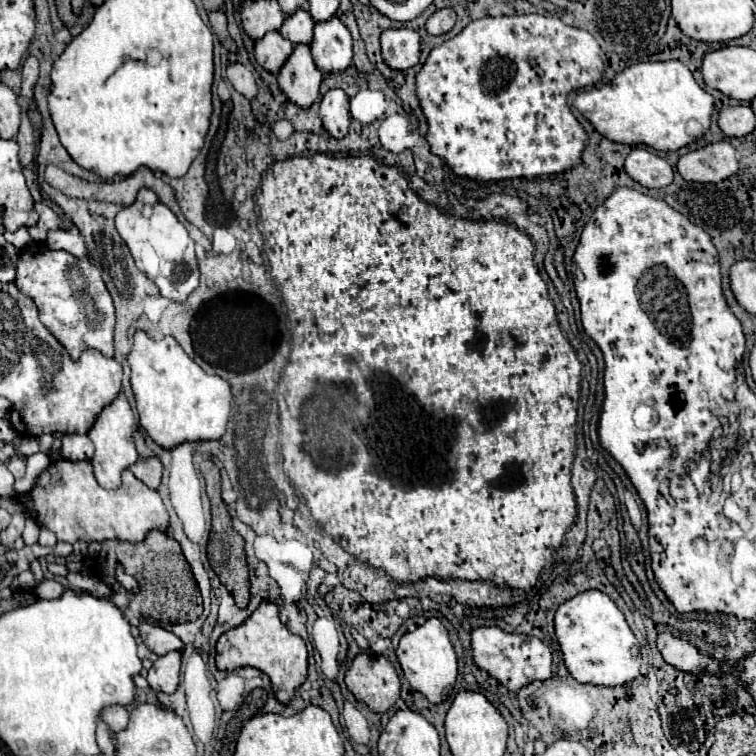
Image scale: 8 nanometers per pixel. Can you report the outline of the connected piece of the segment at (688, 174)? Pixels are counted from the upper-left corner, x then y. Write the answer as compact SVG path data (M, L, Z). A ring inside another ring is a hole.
M713 142L683 154L677 170L691 182L721 182L737 172L737 150L725 142Z

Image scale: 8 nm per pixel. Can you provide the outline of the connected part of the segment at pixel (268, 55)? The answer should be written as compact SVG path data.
M277 30L267 32L261 40L255 40L255 60L265 70L277 74L283 62L293 52L293 42L283 38Z

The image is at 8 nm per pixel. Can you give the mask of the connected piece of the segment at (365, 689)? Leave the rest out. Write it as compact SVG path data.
M361 652L345 674L347 690L373 712L387 712L399 698L399 678L393 664L381 654Z

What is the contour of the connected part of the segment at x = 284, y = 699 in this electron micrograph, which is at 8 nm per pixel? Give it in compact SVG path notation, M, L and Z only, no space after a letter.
M261 602L259 608L237 628L227 630L217 640L217 668L235 670L241 666L253 666L265 672L271 678L275 698L281 704L287 704L297 686L307 680L307 646L303 638L291 634L285 624L279 620L279 610L273 602Z

